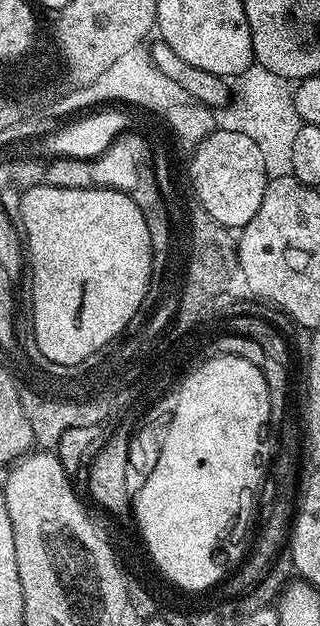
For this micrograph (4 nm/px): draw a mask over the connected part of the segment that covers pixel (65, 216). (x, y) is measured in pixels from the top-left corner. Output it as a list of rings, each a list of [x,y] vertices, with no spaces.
[[[49,184],[38,185],[24,194],[20,214],[28,253],[36,343],[51,362],[64,366],[84,362],[89,355],[122,336],[133,316],[143,311],[150,279],[156,276],[148,222],[140,206],[123,192],[111,188],[64,190]]]

